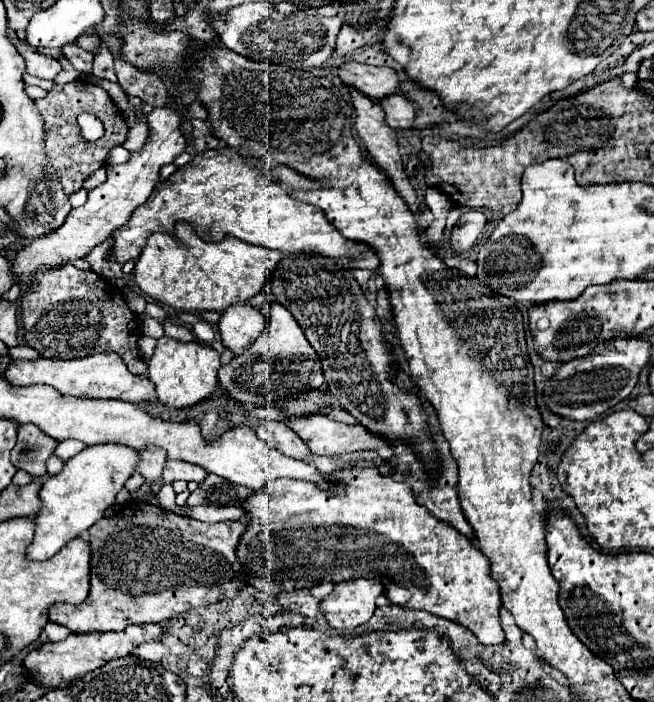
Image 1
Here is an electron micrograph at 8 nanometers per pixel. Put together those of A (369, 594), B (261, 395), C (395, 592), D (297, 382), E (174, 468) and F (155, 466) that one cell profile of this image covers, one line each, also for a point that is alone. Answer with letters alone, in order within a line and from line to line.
A
B D
C
E
F

